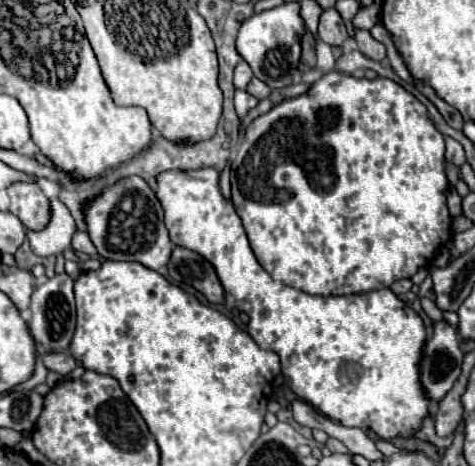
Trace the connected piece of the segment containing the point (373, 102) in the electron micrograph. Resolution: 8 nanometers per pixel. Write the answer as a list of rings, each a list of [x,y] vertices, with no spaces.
[[[341,72],[325,74],[317,80],[309,92],[287,98],[281,104],[273,106],[267,114],[257,116],[241,138],[239,150],[231,160],[231,202],[243,220],[249,244],[255,252],[259,264],[269,272],[273,280],[279,280],[291,288],[303,290],[307,294],[323,296],[345,296],[345,294],[363,294],[369,290],[389,288],[395,280],[411,278],[419,268],[429,266],[435,258],[435,252],[449,242],[451,238],[451,216],[445,202],[447,178],[445,178],[445,144],[443,136],[433,126],[427,108],[413,98],[407,90],[387,78],[353,78]]]

